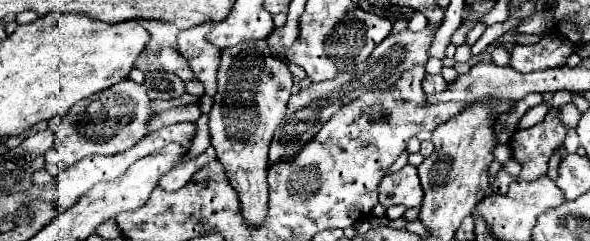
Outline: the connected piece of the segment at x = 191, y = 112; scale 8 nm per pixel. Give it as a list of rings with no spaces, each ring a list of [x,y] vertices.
[[[196,104],[190,106],[176,106],[164,112],[158,112],[148,120],[148,134],[154,130],[160,130],[170,124],[180,124],[180,122],[196,122],[200,118],[200,108]]]

